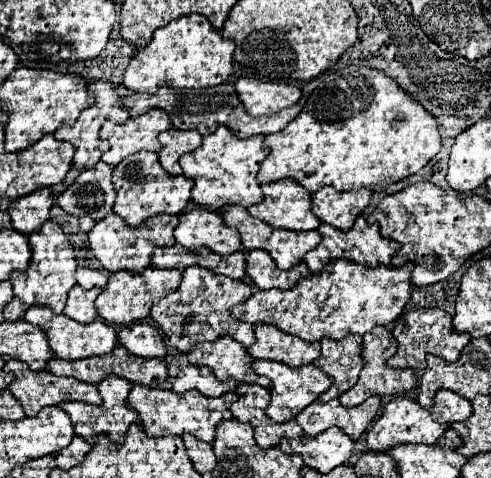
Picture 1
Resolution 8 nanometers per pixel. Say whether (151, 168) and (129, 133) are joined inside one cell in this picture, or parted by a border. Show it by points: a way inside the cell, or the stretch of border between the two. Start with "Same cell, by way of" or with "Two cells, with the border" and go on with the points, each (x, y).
Two cells, with the border (113, 168), (122, 163), (123, 159), (126, 159), (129, 155), (134, 155), (141, 151), (152, 151), (158, 154)

